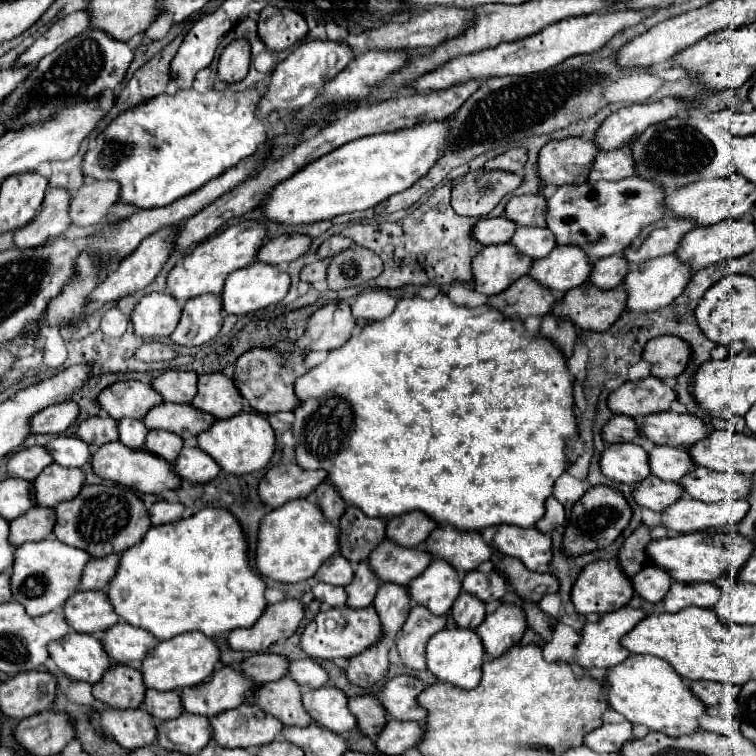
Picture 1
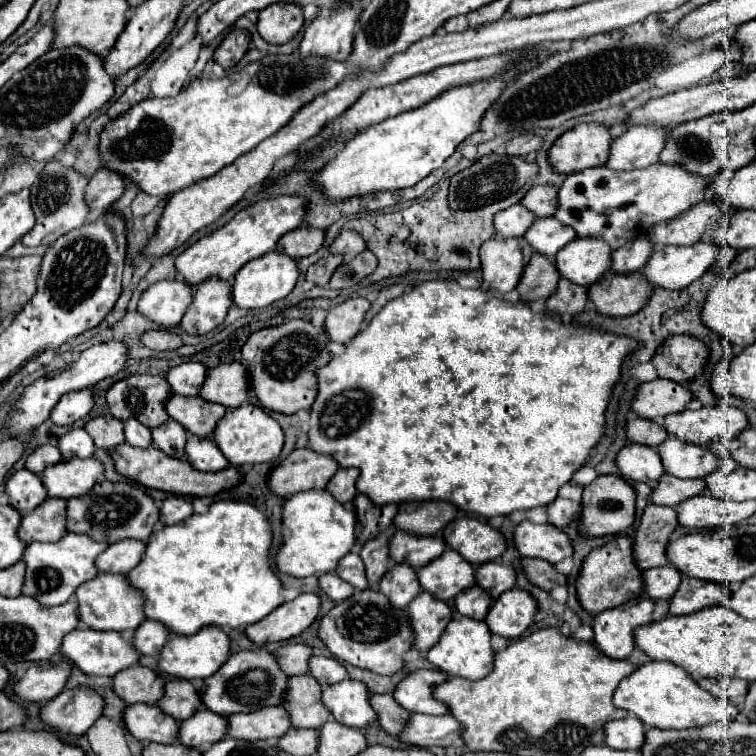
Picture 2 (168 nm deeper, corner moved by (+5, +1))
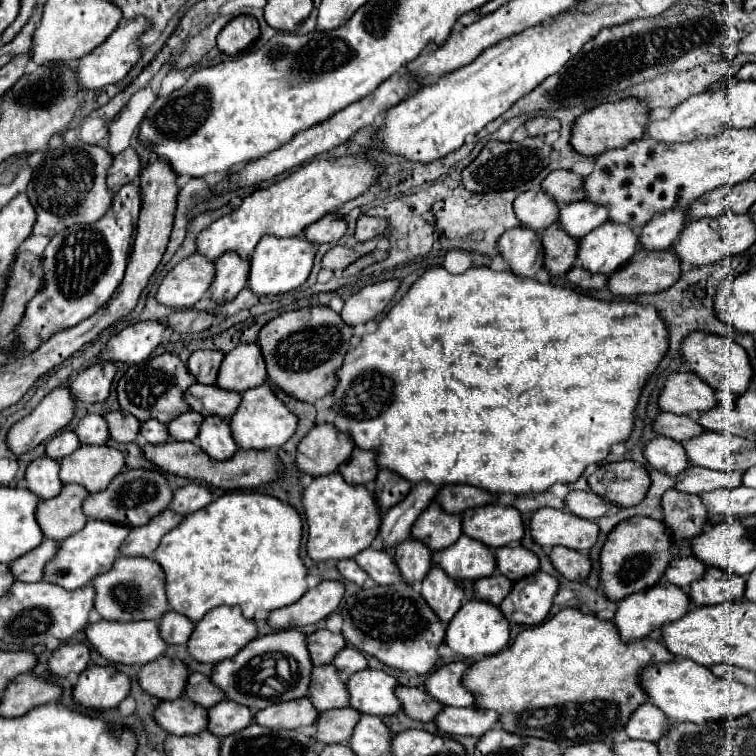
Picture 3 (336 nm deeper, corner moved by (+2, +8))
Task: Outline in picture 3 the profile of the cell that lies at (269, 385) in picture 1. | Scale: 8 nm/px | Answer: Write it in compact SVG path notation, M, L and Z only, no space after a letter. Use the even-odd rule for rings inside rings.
M305 307L281 313L271 319L259 333L259 347L263 351L269 383L285 393L315 403L337 387L337 369L343 365L345 353L351 349L353 329L343 323L341 315L329 307Z

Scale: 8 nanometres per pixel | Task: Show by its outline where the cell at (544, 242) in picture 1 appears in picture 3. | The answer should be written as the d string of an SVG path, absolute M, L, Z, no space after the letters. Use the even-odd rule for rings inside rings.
M575 201L561 207L559 225L573 237L583 237L609 219L607 207L591 201Z

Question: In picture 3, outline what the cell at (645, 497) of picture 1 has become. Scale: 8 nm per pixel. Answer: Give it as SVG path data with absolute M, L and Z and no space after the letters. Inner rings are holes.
M691 465L675 485L679 491L687 489L705 489L705 491L715 491L715 489L735 489L741 485L743 471L711 471L705 467L695 467Z

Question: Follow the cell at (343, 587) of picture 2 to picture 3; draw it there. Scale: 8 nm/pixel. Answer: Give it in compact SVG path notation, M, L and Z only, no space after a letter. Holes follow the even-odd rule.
M343 559L343 561L339 561L339 563L337 563L337 569L339 569L339 573L341 573L345 579L357 583L359 587L361 587L361 585L365 583L365 579L367 579L367 573L365 573L359 565L355 565L355 559Z

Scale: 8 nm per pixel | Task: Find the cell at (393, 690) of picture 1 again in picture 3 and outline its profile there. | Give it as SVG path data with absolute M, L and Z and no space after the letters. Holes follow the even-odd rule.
M455 661L439 667L433 671L425 683L425 691L441 701L443 705L451 707L473 707L475 697L471 691L463 687L463 675L467 673L469 665L465 661Z

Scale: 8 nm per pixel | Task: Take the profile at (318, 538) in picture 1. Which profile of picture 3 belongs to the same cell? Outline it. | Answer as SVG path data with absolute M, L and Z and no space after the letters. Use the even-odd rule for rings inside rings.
M337 471L331 475L315 477L305 489L303 505L309 525L307 553L315 561L351 559L359 551L371 547L373 539L379 533L381 511L371 491L365 485L347 485L343 475L339 475Z

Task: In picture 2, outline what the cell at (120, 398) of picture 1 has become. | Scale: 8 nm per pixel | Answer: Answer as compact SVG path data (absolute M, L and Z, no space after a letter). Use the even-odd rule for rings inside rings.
M134 374L112 384L106 394L106 402L114 418L132 416L144 426L154 428L168 420L164 402L170 396L172 392L164 376Z

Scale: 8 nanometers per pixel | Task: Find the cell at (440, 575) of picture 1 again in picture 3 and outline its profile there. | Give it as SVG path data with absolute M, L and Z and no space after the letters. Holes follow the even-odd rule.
M461 535L455 545L435 553L433 563L441 565L455 581L489 577L497 569L493 549L467 535Z

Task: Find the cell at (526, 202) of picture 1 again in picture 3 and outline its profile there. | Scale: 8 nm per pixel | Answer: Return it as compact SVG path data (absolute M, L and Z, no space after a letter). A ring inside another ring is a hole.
M553 171L547 175L547 179L541 185L557 203L571 203L585 199L583 191L583 175L577 175L573 171Z

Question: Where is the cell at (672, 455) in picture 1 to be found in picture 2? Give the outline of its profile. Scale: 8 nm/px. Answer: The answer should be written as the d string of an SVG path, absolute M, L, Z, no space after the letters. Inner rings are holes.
M668 436L656 450L664 470L676 478L704 478L718 468L724 472L738 468L734 458L718 458L708 446L686 444L674 436Z

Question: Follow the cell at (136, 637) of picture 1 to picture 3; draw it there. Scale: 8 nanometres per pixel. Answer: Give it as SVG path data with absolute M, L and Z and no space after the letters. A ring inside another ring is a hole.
M167 611L161 617L161 637L168 645L185 644L191 637L193 627L195 625L191 623L191 619L187 619L185 615L179 615L177 611Z

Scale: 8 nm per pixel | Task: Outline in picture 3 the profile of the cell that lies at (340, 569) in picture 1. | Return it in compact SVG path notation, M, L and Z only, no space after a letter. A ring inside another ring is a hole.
M369 547L355 555L355 561L369 573L369 577L377 581L377 585L393 585L401 577L395 559L387 551L377 551Z

